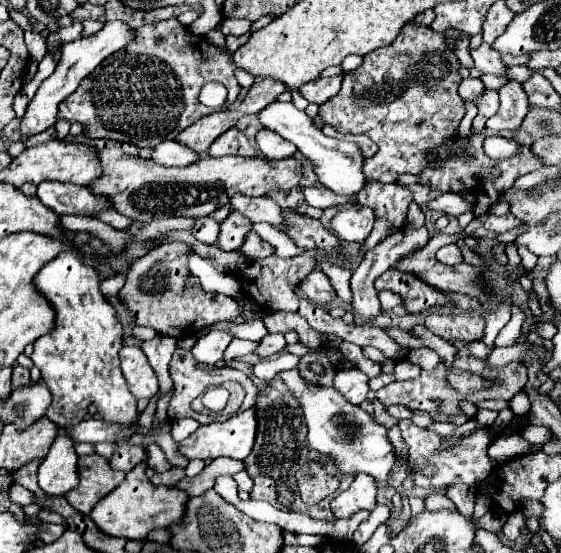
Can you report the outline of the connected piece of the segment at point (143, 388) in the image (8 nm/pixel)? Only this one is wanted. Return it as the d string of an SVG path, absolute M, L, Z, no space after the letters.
M139 346L121 348L121 370L135 398L153 398L159 392L159 382Z

